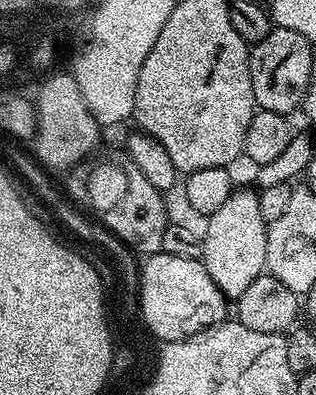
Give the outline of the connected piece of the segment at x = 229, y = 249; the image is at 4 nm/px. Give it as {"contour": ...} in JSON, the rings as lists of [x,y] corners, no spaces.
{"contour":[[[233,189],[230,200],[226,200],[226,204],[222,204],[222,208],[218,208],[218,212],[207,215],[208,231],[203,231],[202,234],[204,239],[202,261],[206,272],[210,272],[210,276],[218,284],[221,292],[224,293],[224,297],[229,300],[240,298],[246,292],[246,288],[250,288],[250,284],[254,284],[254,280],[258,280],[258,276],[265,273],[266,270],[266,244],[269,223],[265,222],[262,216],[262,208],[258,208],[259,193],[255,189],[252,190]]]}

